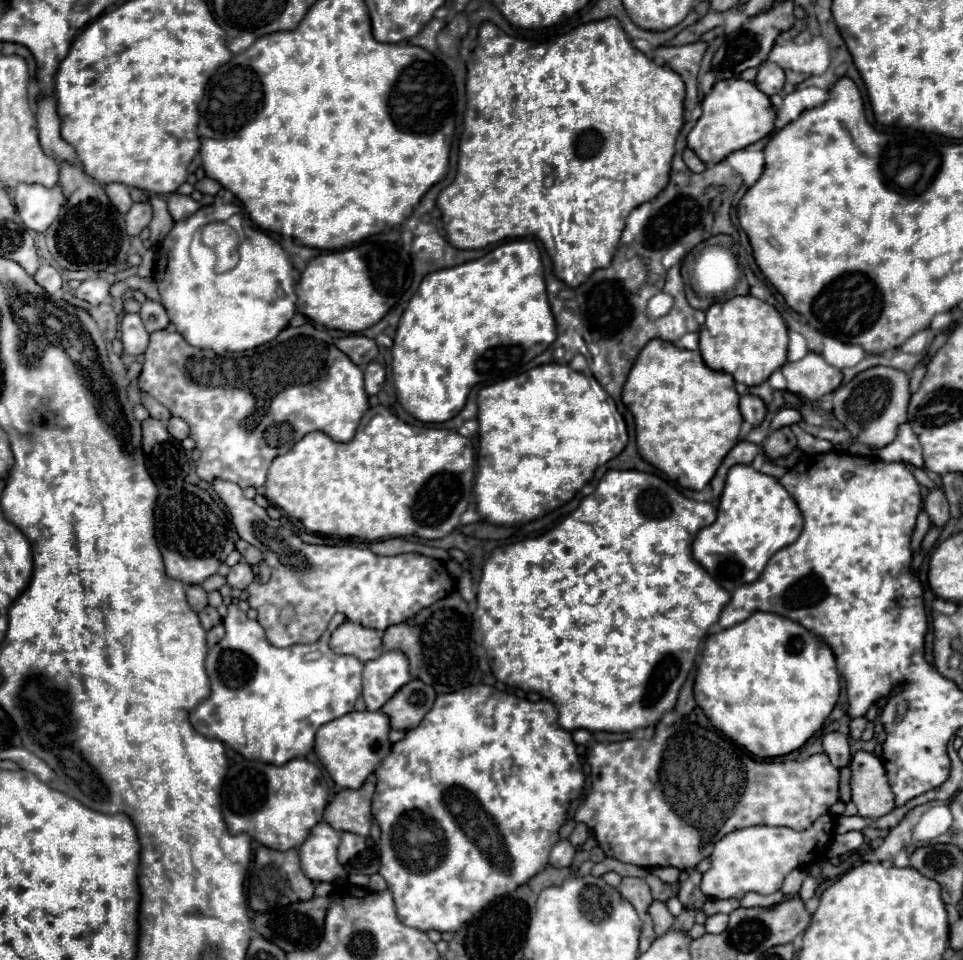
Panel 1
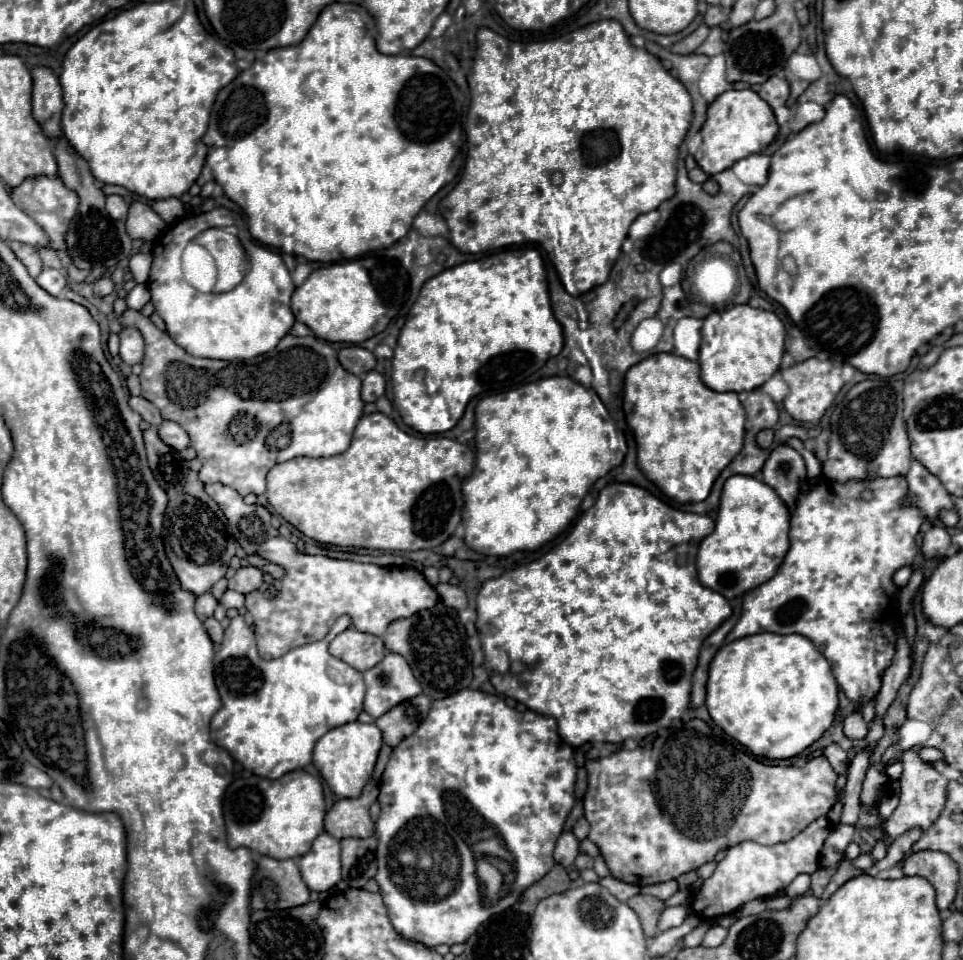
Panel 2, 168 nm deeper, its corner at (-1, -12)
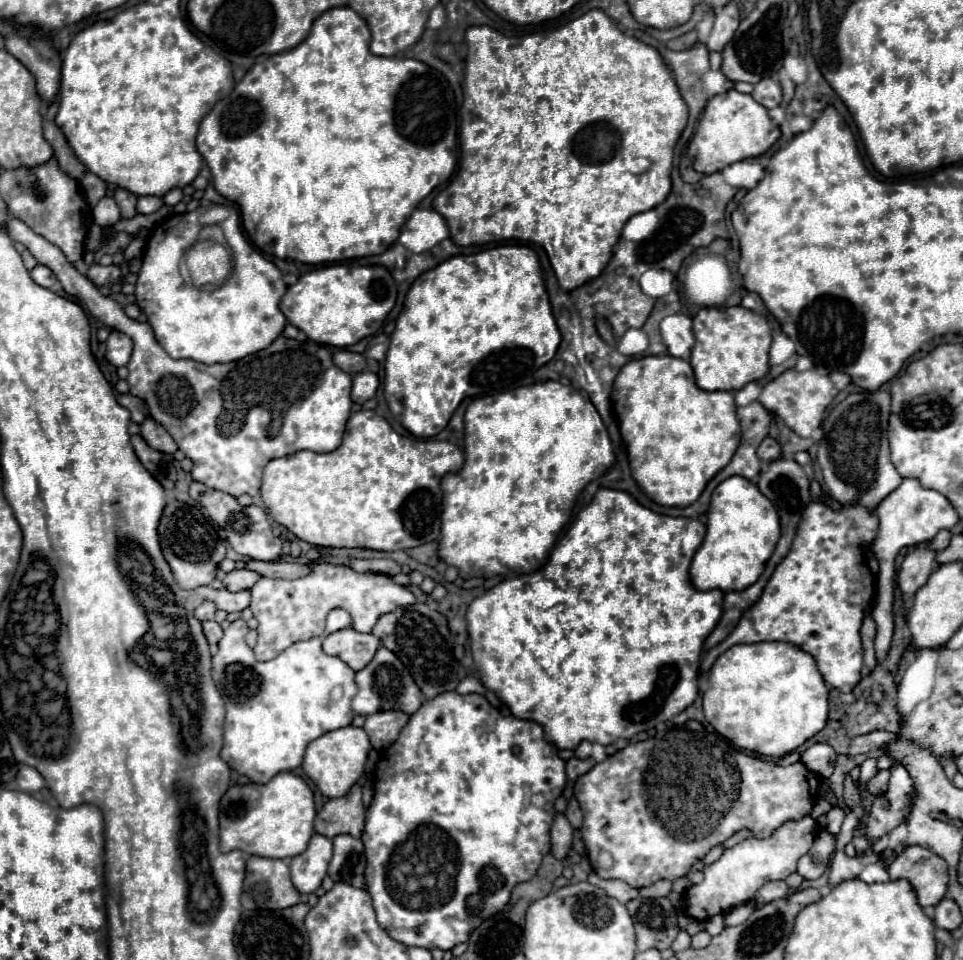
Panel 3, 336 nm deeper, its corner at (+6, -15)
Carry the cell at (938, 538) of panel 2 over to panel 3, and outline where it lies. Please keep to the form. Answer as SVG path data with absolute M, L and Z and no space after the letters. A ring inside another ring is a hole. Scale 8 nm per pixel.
M918 545L914 551L906 555L902 569L896 577L898 587L906 595L906 607L910 607L914 593L928 581L934 559L936 559L936 551L930 549L928 545Z

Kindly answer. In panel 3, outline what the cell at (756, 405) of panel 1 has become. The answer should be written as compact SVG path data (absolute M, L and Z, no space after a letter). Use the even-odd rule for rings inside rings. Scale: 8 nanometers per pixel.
M766 437L766 439L760 443L760 447L758 447L758 457L760 457L764 463L770 463L770 461L778 459L778 457L780 457L780 445L778 445L778 441L772 439L772 437Z

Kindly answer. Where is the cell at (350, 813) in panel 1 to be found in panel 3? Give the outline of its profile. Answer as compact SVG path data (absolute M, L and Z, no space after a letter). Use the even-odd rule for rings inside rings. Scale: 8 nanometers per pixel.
M354 785L344 797L338 797L338 799L330 799L322 811L318 813L316 817L316 823L314 823L314 829L316 833L320 835L326 835L328 839L336 837L336 835L352 835L352 837L360 837L362 831L364 831L364 823L366 823L366 809L362 805L362 787L360 785Z

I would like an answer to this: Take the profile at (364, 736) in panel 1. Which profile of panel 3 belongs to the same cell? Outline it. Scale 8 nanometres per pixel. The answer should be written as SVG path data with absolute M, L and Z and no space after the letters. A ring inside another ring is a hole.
M348 725L330 733L324 733L322 737L314 739L304 753L302 769L306 775L316 783L322 795L326 797L342 797L350 791L350 787L360 779L364 773L364 765L370 753L370 741L364 729Z

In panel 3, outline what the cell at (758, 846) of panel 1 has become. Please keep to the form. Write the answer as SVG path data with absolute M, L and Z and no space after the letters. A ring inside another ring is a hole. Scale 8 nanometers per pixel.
M808 815L800 821L784 823L770 839L744 839L738 845L724 851L724 855L704 869L704 881L692 885L686 891L686 913L698 921L706 921L716 915L724 915L728 909L754 901L756 891L766 881L782 881L796 871L798 859L810 851L818 823Z

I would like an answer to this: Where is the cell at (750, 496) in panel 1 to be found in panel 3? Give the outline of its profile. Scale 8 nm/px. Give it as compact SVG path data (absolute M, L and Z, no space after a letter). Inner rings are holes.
M738 475L722 481L712 495L708 509L708 533L698 547L690 577L696 589L742 591L758 581L780 539L780 521L774 505L758 491L758 487Z

